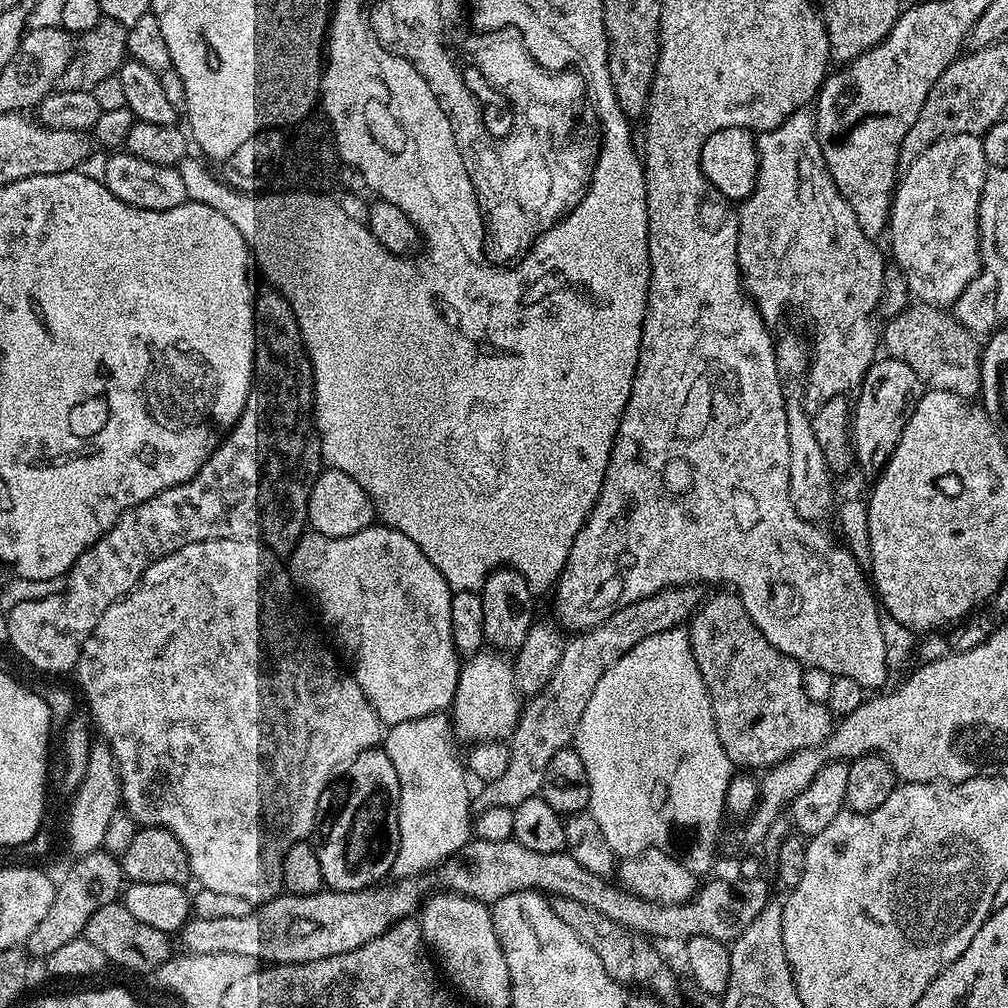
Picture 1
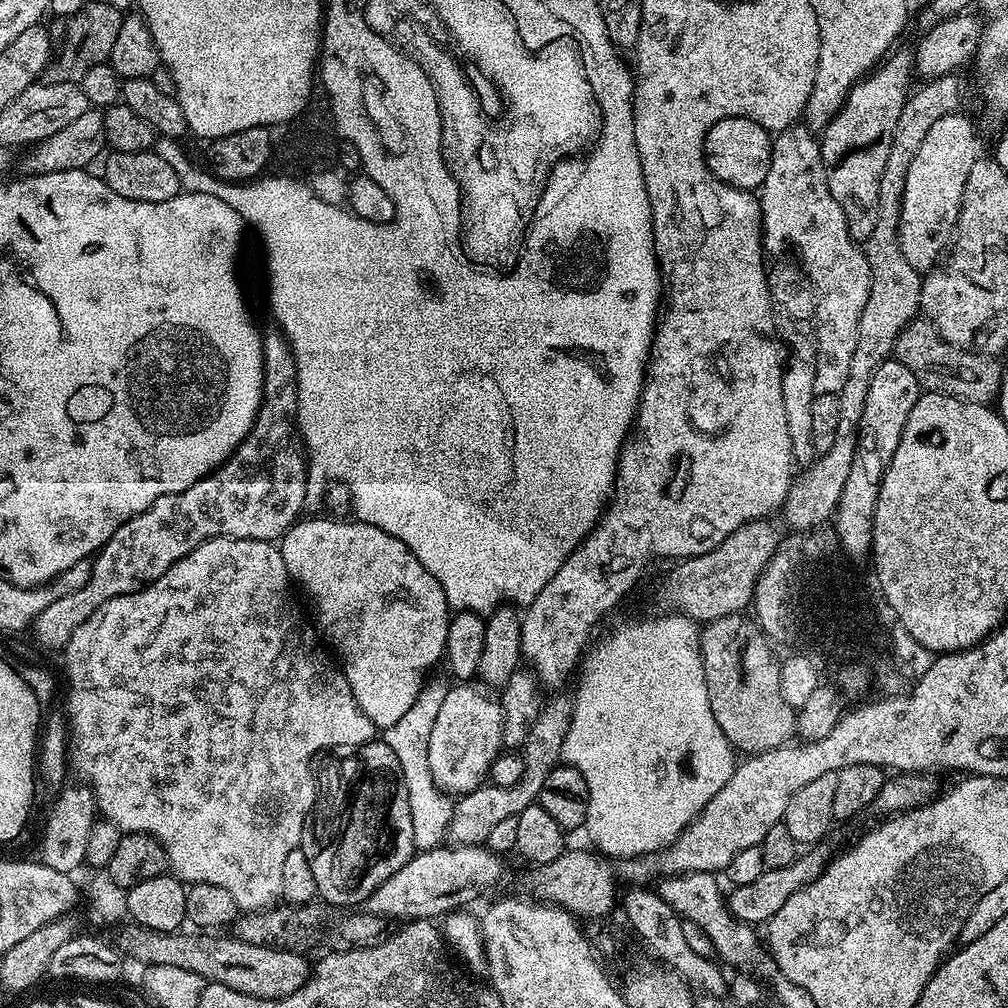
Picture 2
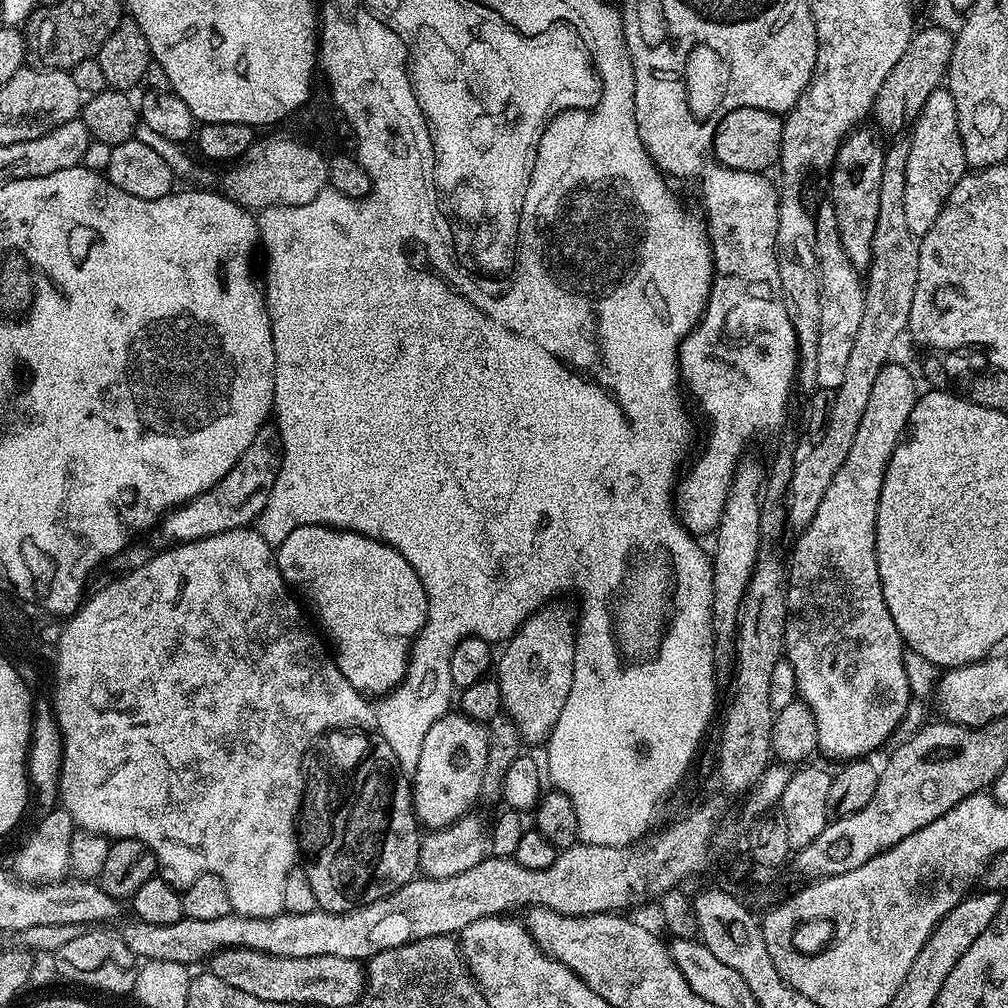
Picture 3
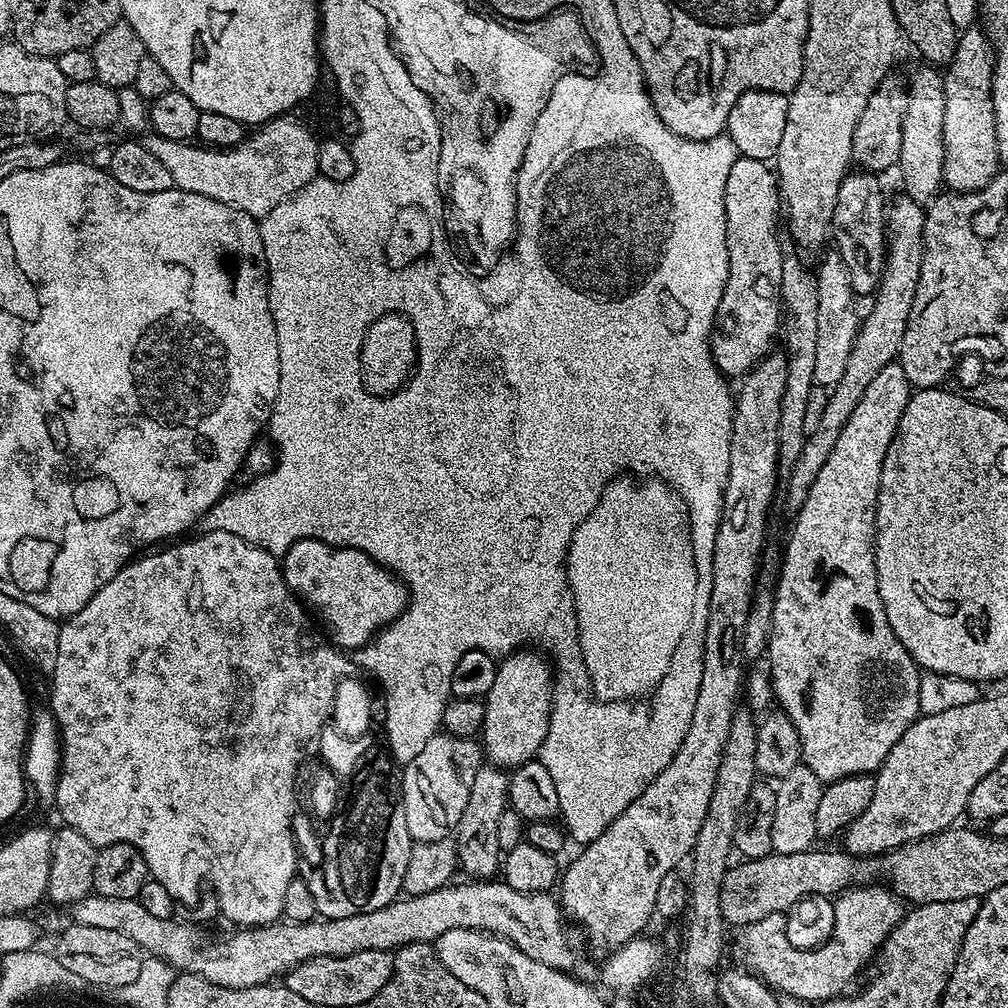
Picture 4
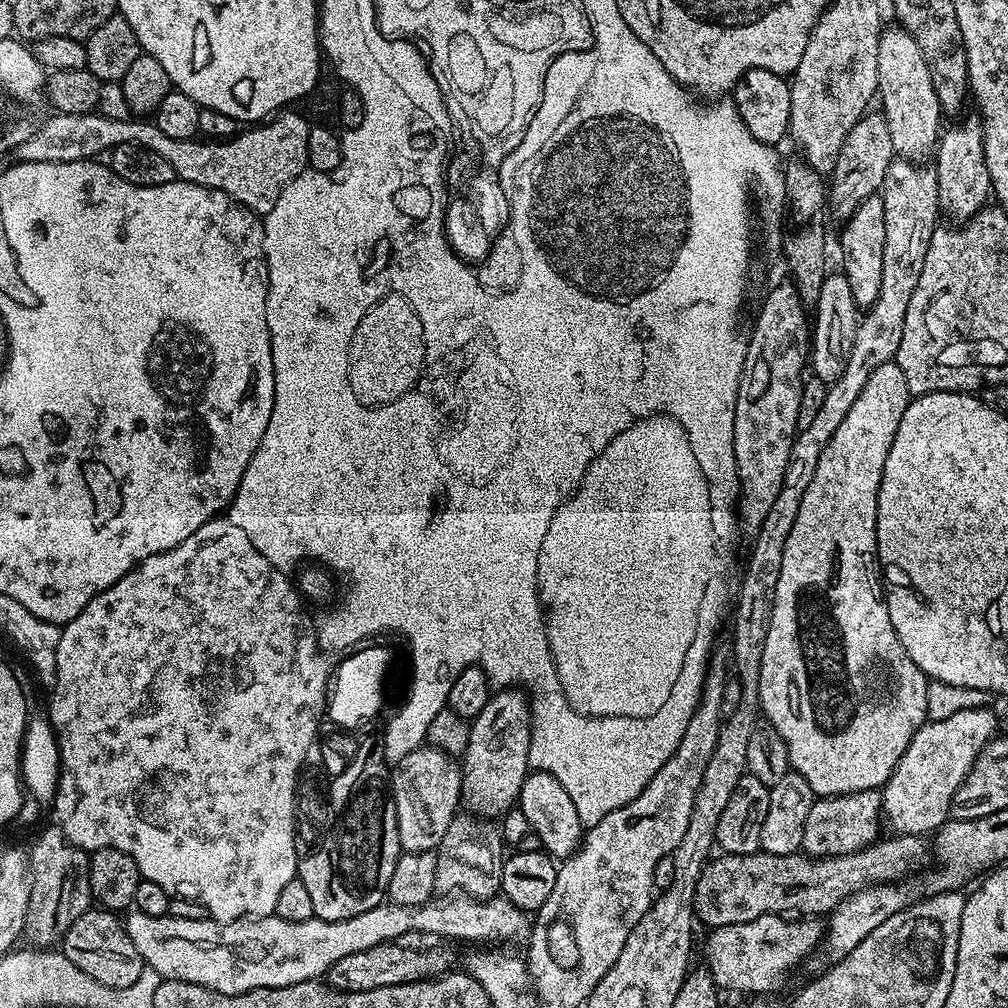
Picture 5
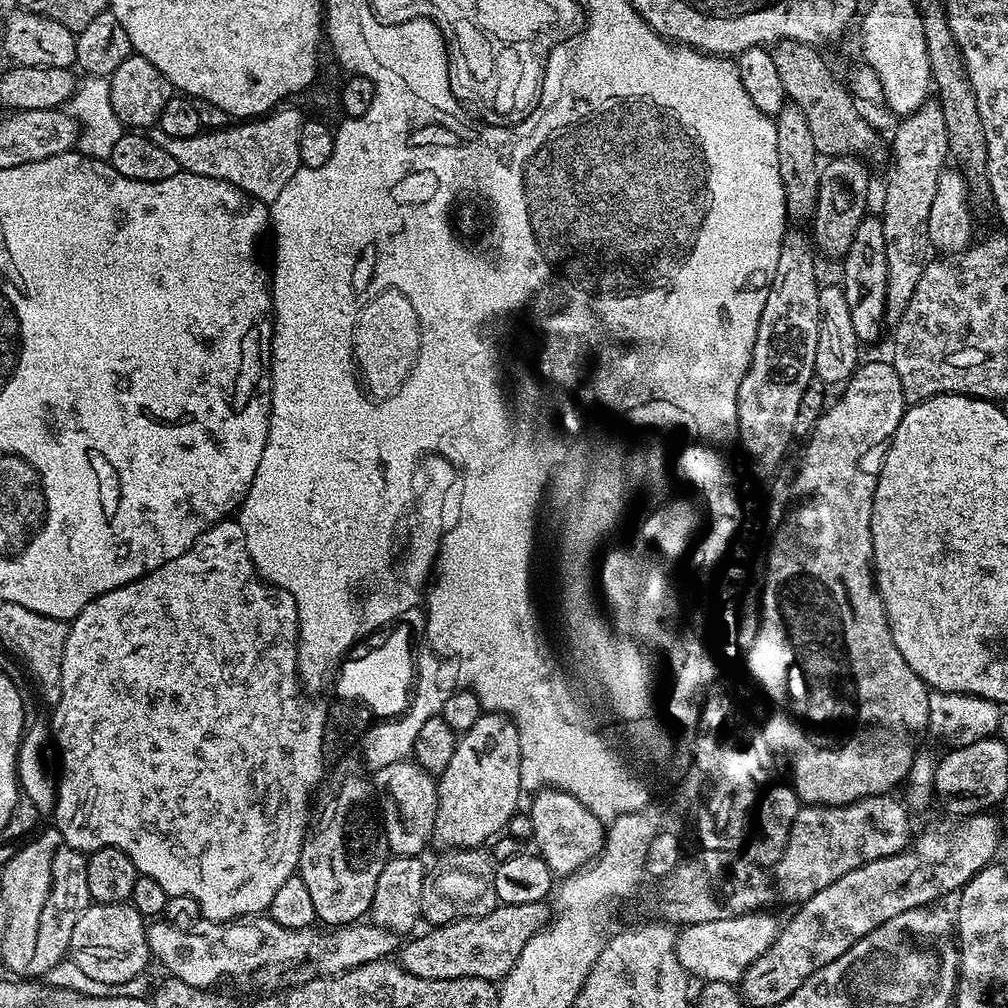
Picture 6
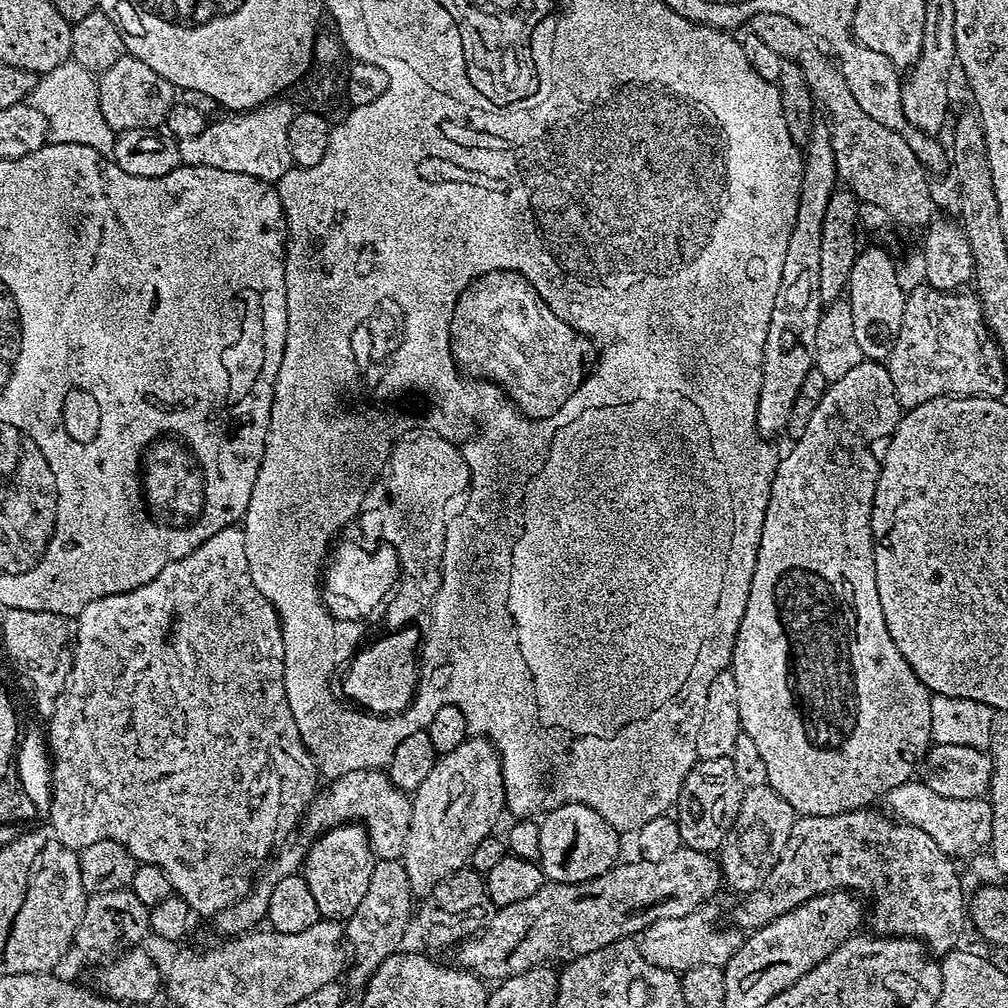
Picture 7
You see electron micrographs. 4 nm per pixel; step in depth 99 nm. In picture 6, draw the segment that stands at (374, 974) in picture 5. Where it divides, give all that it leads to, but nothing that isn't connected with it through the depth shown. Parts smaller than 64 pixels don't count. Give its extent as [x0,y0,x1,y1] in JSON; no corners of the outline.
[398,902,550,982]

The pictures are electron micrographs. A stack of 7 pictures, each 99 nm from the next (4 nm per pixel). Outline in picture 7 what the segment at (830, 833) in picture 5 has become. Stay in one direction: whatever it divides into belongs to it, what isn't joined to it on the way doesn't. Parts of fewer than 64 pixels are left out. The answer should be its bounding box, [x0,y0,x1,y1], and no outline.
[731,807,966,958]

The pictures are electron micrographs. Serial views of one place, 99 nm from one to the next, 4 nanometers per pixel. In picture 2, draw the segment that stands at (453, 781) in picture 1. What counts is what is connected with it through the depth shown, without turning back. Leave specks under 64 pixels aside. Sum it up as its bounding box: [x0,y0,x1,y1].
[386,679,453,849]

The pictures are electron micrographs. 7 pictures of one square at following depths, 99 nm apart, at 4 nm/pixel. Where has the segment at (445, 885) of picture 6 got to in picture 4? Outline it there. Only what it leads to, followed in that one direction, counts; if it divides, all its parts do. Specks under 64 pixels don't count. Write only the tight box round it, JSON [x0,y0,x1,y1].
[454,763,509,878]

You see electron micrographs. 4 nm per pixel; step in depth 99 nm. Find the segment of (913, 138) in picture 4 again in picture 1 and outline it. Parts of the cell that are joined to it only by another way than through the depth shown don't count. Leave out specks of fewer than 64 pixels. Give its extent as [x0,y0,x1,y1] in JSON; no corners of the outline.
[888,134,989,306]

